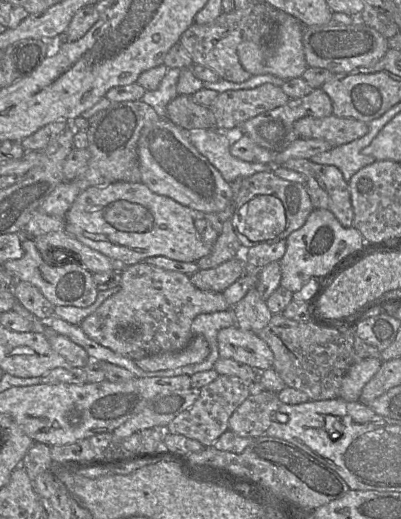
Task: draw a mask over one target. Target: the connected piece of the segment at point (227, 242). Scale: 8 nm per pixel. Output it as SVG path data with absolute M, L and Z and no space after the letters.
M231 220L222 225L222 230L213 244L209 254L196 261L199 270L210 269L242 255L242 247L236 237Z

